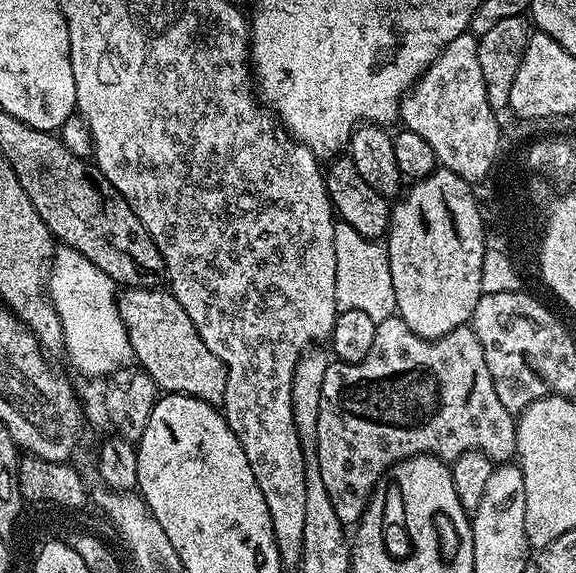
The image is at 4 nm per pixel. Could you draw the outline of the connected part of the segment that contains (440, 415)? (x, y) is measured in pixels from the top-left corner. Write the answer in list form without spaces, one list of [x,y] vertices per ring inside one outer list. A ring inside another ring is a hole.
[[[391,317],[380,321],[376,329],[376,341],[372,341],[372,349],[368,349],[368,357],[359,363],[331,362],[330,368],[324,373],[324,385],[320,393],[320,417],[316,421],[316,437],[318,438],[318,460],[320,461],[320,477],[324,477],[324,489],[328,489],[328,498],[332,501],[332,509],[336,509],[336,517],[340,517],[343,524],[354,525],[366,512],[366,506],[370,500],[370,494],[378,486],[386,472],[394,466],[396,460],[411,459],[414,455],[434,455],[443,461],[453,461],[466,451],[479,451],[484,453],[495,464],[509,463],[518,454],[518,442],[516,433],[518,425],[515,416],[496,397],[496,385],[492,385],[492,373],[488,373],[488,361],[484,361],[484,349],[476,337],[473,326],[467,325],[452,329],[439,339],[425,339],[412,329],[403,319]]]

